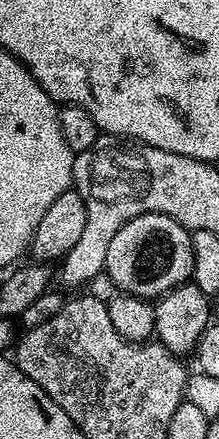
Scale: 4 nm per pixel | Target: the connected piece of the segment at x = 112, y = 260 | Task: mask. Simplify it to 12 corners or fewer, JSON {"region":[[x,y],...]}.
{"region":[[134,217],[110,241],[117,292],[155,301],[189,282],[192,236]]}

